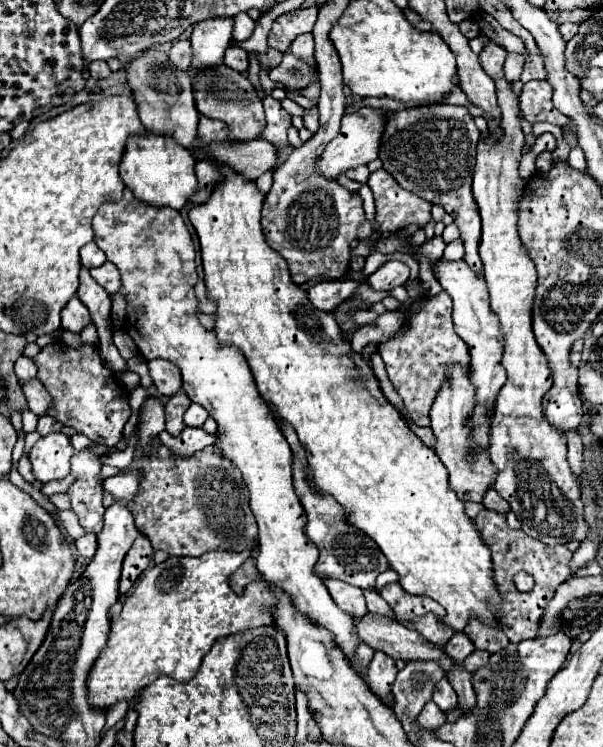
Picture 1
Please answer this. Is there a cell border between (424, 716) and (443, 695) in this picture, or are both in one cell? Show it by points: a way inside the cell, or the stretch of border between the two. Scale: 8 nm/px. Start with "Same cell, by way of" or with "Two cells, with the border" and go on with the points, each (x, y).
Two cells, with the border (432, 700), (439, 706), (439, 709), (443, 713), (446, 713)

